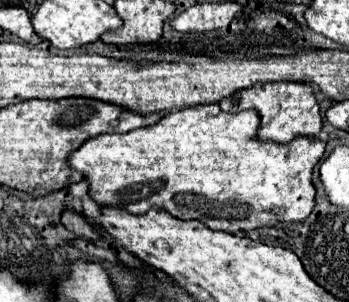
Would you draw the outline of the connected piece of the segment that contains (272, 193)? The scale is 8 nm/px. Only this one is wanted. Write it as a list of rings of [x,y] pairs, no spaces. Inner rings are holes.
[[[196,104],[196,106],[188,106],[184,110],[164,114],[156,124],[132,130],[128,134],[100,134],[96,138],[90,138],[76,152],[72,152],[68,156],[68,164],[70,164],[70,168],[84,174],[84,180],[90,186],[90,192],[88,192],[90,198],[102,208],[106,208],[106,206],[108,208],[124,208],[132,214],[144,214],[150,208],[158,206],[158,208],[164,208],[166,212],[172,212],[172,216],[176,216],[180,220],[200,220],[210,230],[224,230],[224,232],[232,232],[232,234],[244,234],[244,232],[258,228],[258,226],[274,226],[276,222],[302,222],[314,208],[316,190],[312,186],[312,168],[322,158],[326,144],[320,140],[308,140],[308,138],[298,138],[298,140],[292,140],[290,144],[284,144],[284,146],[274,144],[274,142],[260,142],[256,138],[258,124],[260,124],[260,118],[254,110],[242,110],[242,112],[230,114],[230,112],[220,110],[218,104]]]

